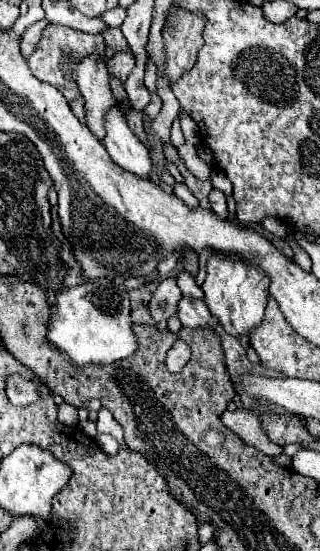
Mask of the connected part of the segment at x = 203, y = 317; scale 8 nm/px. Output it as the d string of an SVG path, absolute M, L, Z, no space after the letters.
M186 295L178 305L178 319L182 321L184 327L192 327L192 329L210 329L218 325L218 319L210 313L204 301L190 299Z

